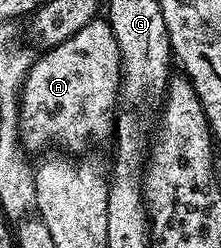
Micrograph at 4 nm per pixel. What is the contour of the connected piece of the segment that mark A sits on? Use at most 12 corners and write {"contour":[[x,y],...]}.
{"contour":[[93,20],[40,52],[19,139],[71,155],[110,142],[120,56]]}

